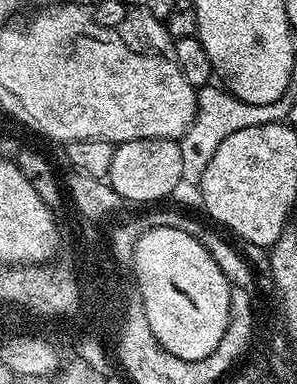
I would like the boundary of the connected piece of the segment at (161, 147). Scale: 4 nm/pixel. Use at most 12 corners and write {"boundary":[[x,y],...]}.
{"boundary":[[176,140],[115,147],[108,183],[123,202],[150,204],[183,183]]}

